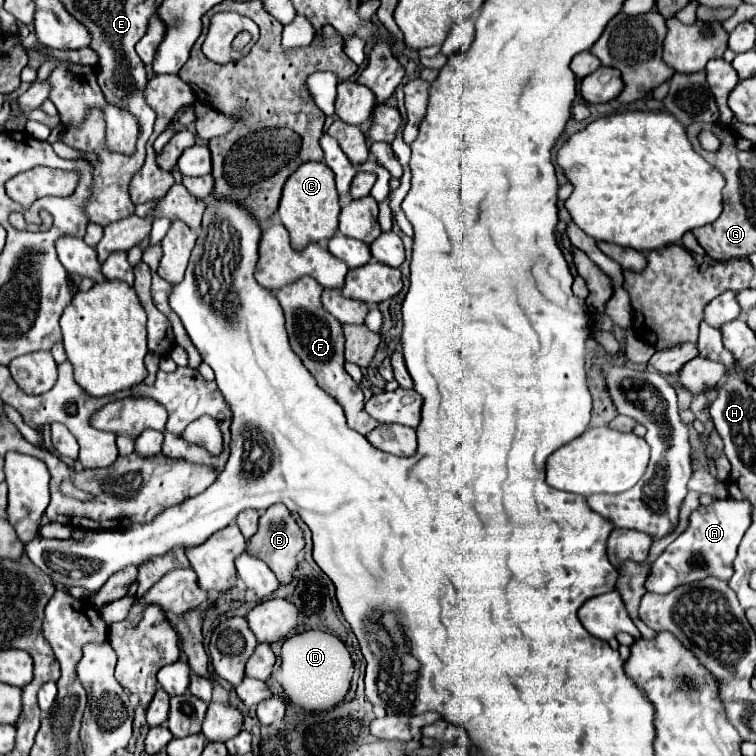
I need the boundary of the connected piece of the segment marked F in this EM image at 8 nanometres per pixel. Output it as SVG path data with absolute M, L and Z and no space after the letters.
M303 276L301 280L289 284L289 288L281 288L281 292L275 292L275 296L285 312L289 340L297 356L303 360L309 372L317 378L319 386L341 404L341 408L345 410L349 428L357 430L359 434L369 434L377 426L377 420L365 412L363 392L343 368L343 362L345 362L343 330L341 330L341 324L337 324L337 320L333 320L333 316L329 316L329 312L321 308L321 292L323 288L321 284L317 284L317 280L313 280L311 276Z

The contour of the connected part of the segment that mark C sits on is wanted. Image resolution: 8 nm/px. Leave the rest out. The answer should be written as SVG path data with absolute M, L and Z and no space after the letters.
M305 162L285 182L283 196L279 202L279 220L283 222L283 226L291 236L293 250L303 250L311 242L329 240L337 232L339 212L341 212L339 194L335 190L333 170L329 170L327 164Z

